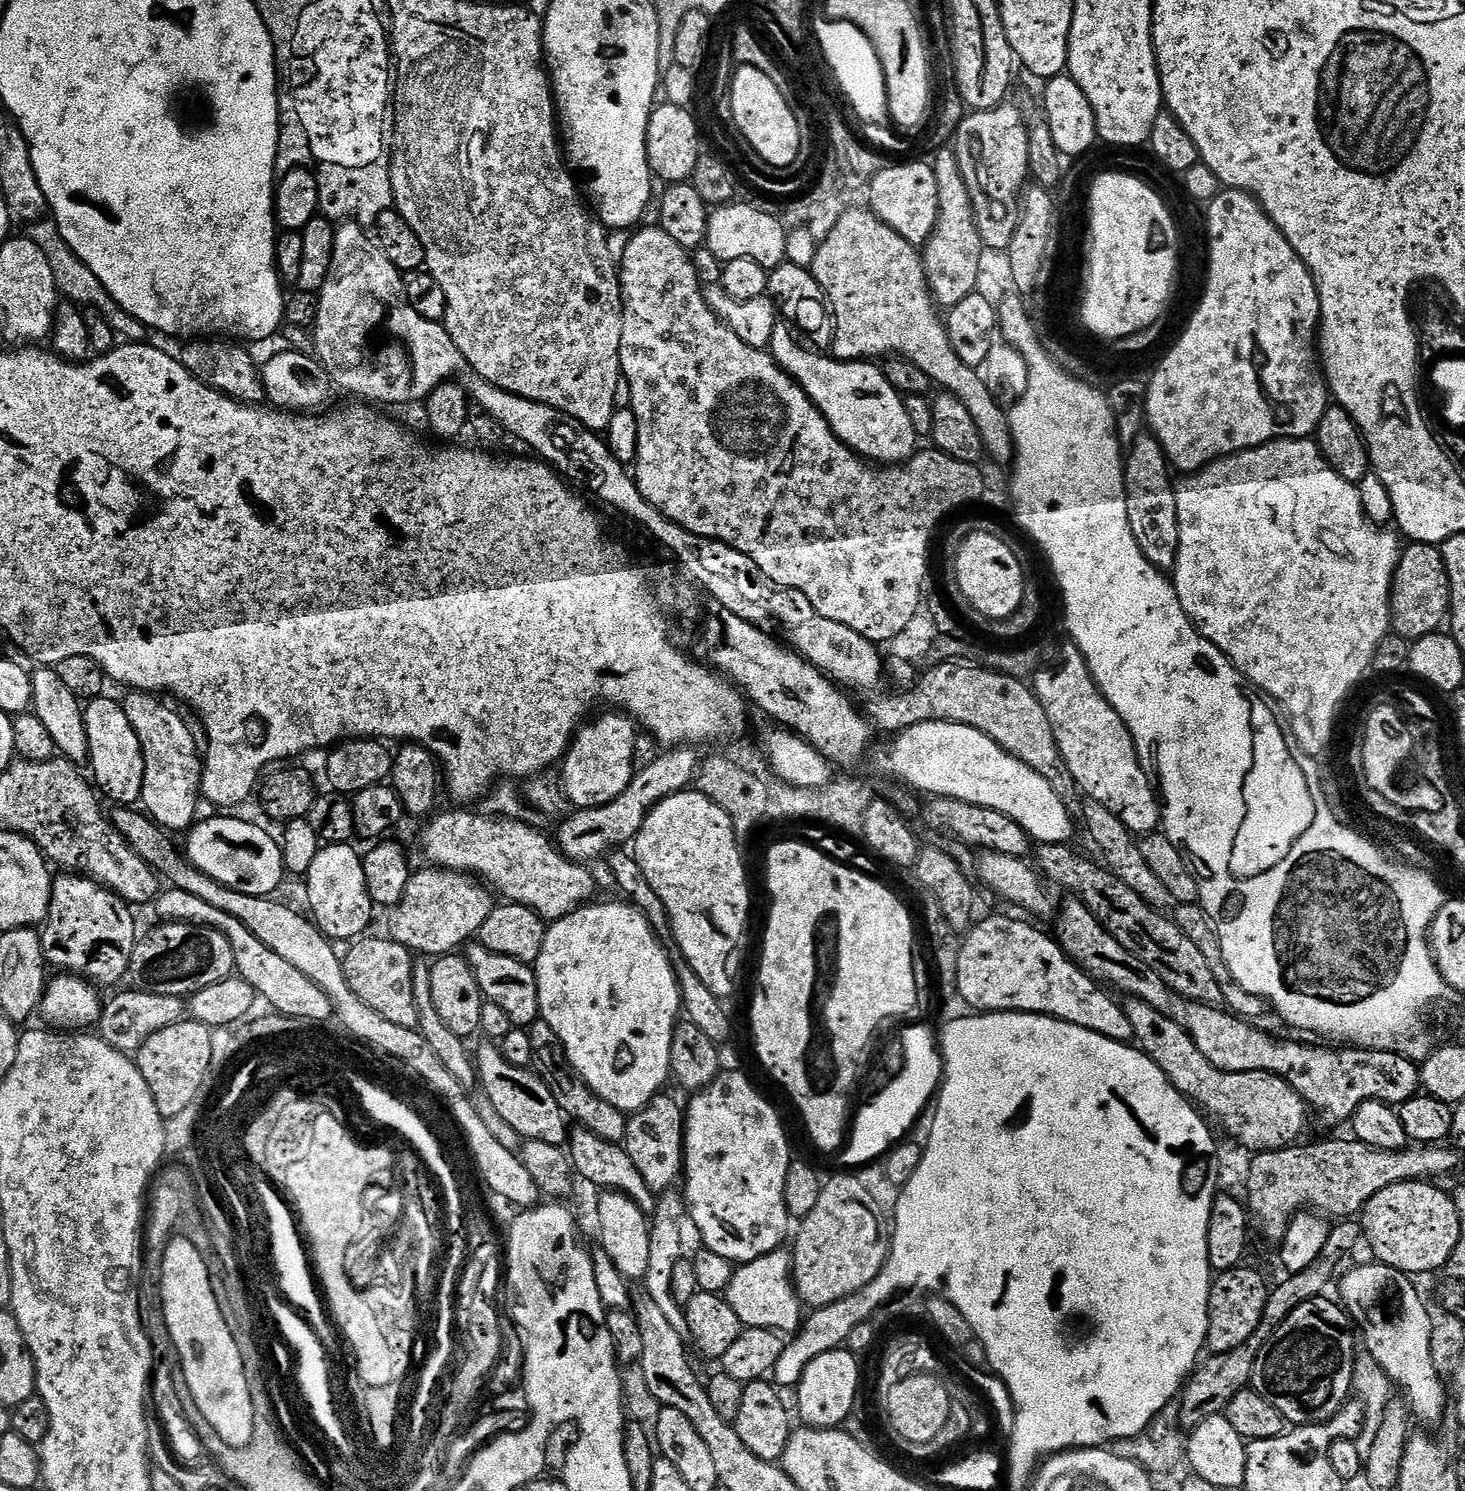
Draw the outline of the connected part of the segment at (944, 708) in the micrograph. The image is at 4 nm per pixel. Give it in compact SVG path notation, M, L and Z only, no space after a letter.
M955 661L933 665L929 669L920 680L918 678L915 681L917 684L913 690L905 689L906 692L898 696L870 698L872 700L864 710L879 731L882 729L898 734L910 726L932 720L954 721L982 730L1008 753L1046 778L1074 818L1082 816L1083 799L1073 774L1058 750L1050 718L1035 691L1025 681L979 665L959 664Z

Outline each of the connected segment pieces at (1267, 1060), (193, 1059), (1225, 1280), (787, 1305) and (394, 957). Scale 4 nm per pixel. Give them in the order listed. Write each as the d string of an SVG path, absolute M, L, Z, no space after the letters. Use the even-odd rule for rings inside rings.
M1066 900L1064 905L1059 905L1054 936L1073 963L1097 981L1113 984L1118 991L1124 992L1125 997L1138 998L1178 1022L1188 1031L1188 1037L1196 1043L1198 1050L1202 1050L1202 1054L1206 1054L1206 1058L1223 1072L1273 1072L1281 1076L1305 1104L1316 1100L1327 1115L1344 1125L1367 1100L1399 1106L1421 1091L1419 1067L1401 1053L1361 1046L1344 1046L1348 1048L1341 1052L1327 1052L1324 1048L1299 1044L1296 1040L1275 1040L1270 1033L1255 1028L1255 1023L1241 1019L1223 1007L1201 1004L1177 995L1146 962L1120 945L1083 901Z
M185 1018L179 1024L166 1026L166 1030L158 1030L158 1034L151 1036L135 1053L136 1065L150 1090L164 1092L164 1096L154 1096L161 1116L181 1114L186 1106L197 1103L202 1080L210 1075L212 1031L197 1020Z
M1239 1266L1213 1275L1208 1303L1207 1351L1212 1354L1226 1352L1246 1342L1262 1322L1269 1291L1270 1284L1256 1268Z
M777 1250L749 1264L739 1265L733 1271L726 1289L726 1299L745 1329L766 1328L775 1334L795 1334L800 1331L802 1301L792 1279L792 1258L787 1251Z
M360 938L351 945L352 948L342 956L346 982L354 994L362 1002L366 1002L382 1018L394 1022L394 1026L406 1026L416 1028L418 1025L418 1009L414 1006L412 997L412 966L414 963L413 953L403 948L401 944L395 944L390 938L384 940L368 940Z

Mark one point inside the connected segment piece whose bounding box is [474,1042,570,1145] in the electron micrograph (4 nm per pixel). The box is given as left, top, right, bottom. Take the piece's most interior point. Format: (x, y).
(520, 1097)

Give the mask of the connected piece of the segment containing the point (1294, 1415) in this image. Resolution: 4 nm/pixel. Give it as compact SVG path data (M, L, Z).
M1323 1294L1302 1302L1274 1330L1254 1362L1251 1388L1262 1394L1292 1426L1325 1424L1353 1395L1358 1340L1347 1332L1350 1325L1347 1311L1335 1299L1327 1298Z

